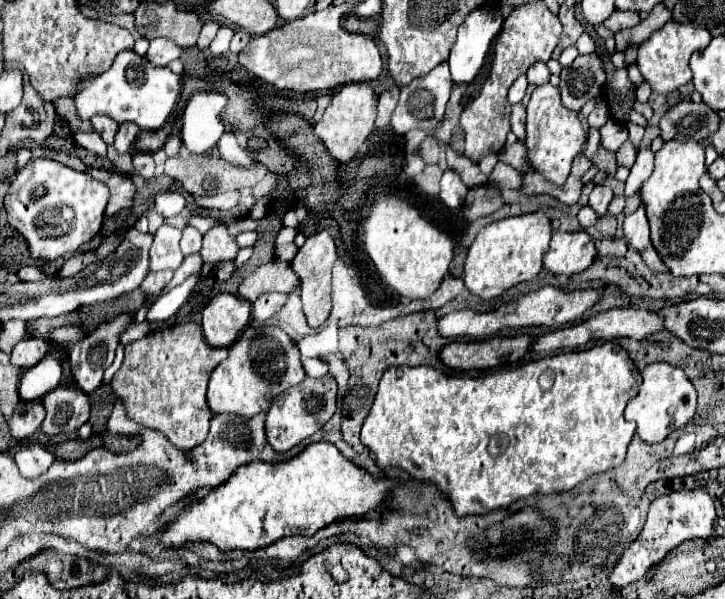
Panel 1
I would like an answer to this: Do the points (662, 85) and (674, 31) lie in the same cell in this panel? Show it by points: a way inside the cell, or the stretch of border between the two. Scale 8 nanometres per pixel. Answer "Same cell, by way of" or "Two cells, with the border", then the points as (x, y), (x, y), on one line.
Same cell, by way of (660, 80), (666, 62), (675, 42)

